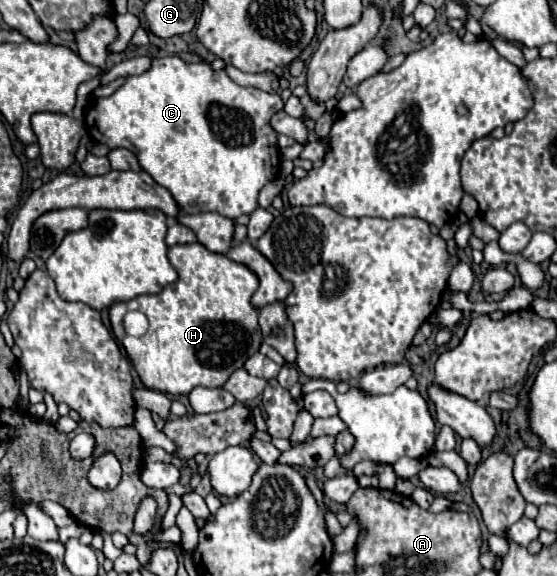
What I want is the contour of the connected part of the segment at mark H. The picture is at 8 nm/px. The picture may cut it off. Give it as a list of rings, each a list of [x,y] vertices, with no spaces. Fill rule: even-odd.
[[[198,242],[168,248],[168,260],[178,272],[178,280],[158,294],[114,302],[108,310],[112,332],[124,344],[146,388],[166,394],[188,394],[194,386],[220,388],[260,348],[258,310],[250,304],[258,278],[244,264],[214,254]],[[130,310],[142,310],[150,320],[148,332],[140,338],[124,332],[122,318]]]

